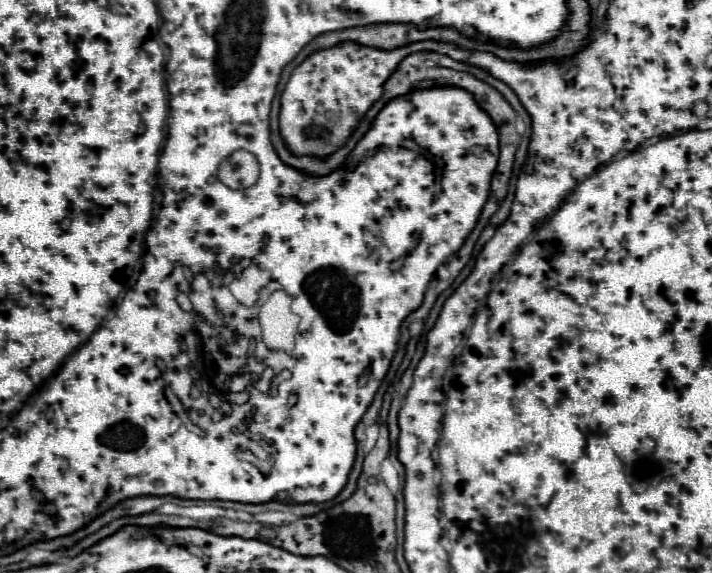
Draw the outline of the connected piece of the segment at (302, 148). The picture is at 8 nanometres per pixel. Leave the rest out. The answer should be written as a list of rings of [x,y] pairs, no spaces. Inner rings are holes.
[[[423,40],[423,42],[411,42],[407,46],[395,48],[395,50],[375,50],[357,42],[341,42],[331,48],[323,48],[307,56],[289,76],[289,82],[283,90],[280,99],[279,127],[283,140],[291,148],[293,154],[303,156],[319,156],[325,158],[331,152],[335,152],[339,146],[345,144],[345,140],[351,136],[353,128],[359,120],[351,120],[351,114],[361,118],[369,106],[381,98],[381,86],[389,78],[389,74],[397,68],[397,64],[411,52],[419,50],[433,50],[447,54],[455,60],[467,62],[473,52],[459,48],[449,42],[435,42],[435,40]],[[321,126],[325,128],[331,138],[311,138],[307,134],[307,128]]]

